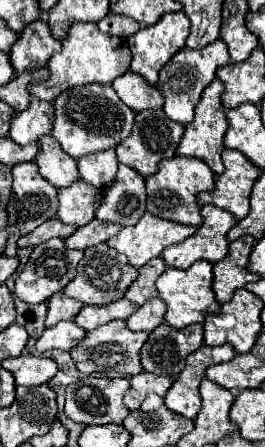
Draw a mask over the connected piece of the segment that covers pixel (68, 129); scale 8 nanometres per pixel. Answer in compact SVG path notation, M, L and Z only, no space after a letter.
M87 84L63 92L55 102L53 136L59 140L63 152L71 158L81 158L93 152L115 148L125 140L135 124L135 110L125 106L111 84Z

